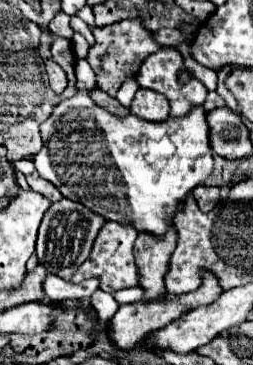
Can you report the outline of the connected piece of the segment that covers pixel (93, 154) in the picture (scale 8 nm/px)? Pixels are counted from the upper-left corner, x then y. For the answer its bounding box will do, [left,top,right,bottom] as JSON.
[34,60,212,240]

